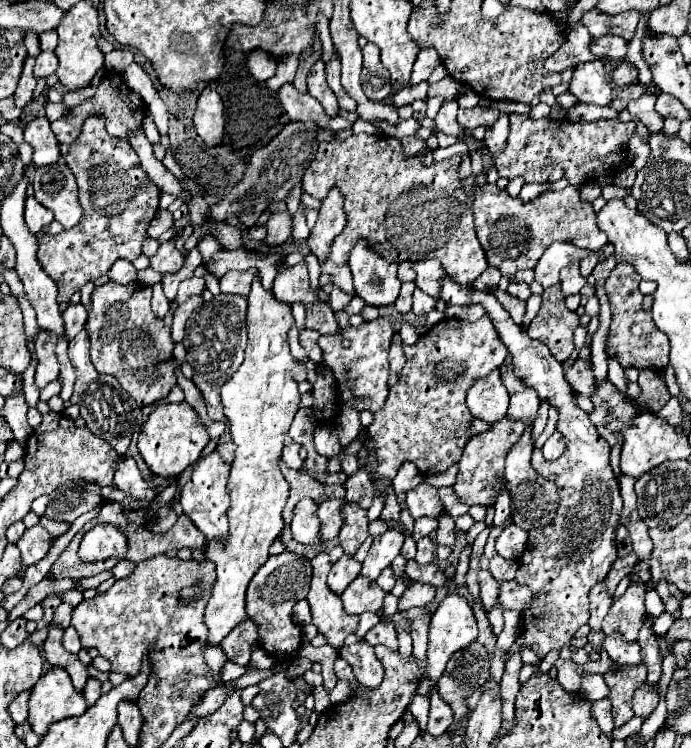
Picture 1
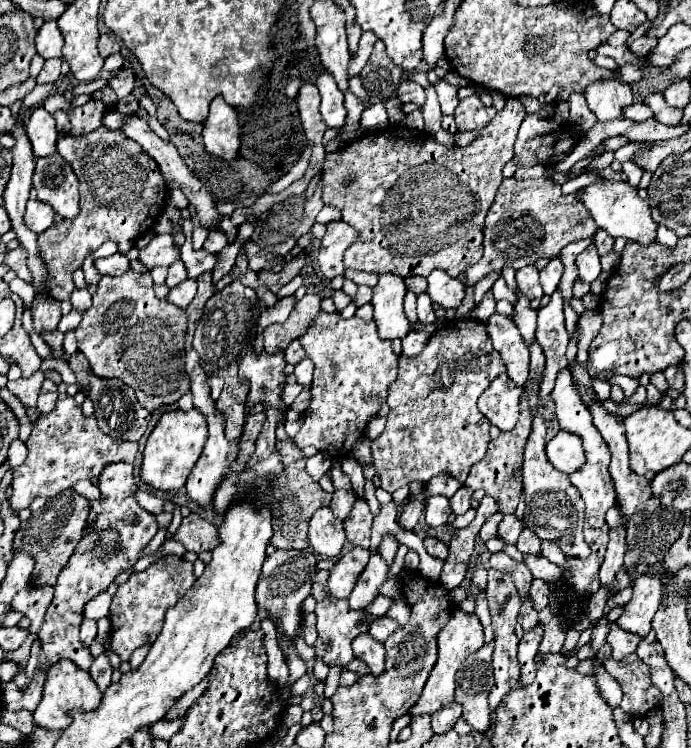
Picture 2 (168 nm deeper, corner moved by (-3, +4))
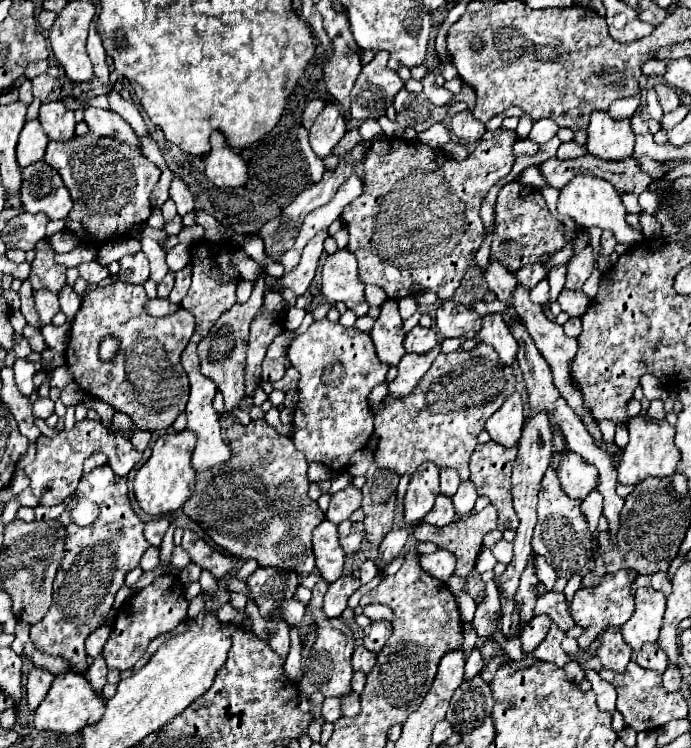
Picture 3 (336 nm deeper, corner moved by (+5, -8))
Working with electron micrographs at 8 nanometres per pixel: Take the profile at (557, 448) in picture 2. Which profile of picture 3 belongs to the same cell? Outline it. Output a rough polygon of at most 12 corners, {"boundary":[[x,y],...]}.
{"boundary":[[576,452],[558,468],[564,492],[584,500],[600,482],[598,470]]}

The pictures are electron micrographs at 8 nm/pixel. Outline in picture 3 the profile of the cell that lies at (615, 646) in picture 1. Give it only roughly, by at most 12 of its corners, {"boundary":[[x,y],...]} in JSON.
{"boundary":[[620,628],[604,632],[598,652],[604,668],[624,672],[632,648]]}

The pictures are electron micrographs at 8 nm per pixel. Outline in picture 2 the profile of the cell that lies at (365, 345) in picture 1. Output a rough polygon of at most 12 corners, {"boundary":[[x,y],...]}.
{"boundary":[[320,312],[294,442],[346,458],[398,374],[376,322]]}

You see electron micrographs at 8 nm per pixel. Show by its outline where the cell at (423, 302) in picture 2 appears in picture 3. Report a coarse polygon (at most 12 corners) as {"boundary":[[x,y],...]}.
{"boundary":[[412,328],[404,340],[408,354],[438,346],[432,328]]}

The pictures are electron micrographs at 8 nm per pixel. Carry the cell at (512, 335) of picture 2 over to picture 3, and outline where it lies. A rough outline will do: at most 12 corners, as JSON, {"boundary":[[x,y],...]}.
{"boundary":[[502,312],[486,314],[478,340],[496,348],[514,366],[516,340]]}

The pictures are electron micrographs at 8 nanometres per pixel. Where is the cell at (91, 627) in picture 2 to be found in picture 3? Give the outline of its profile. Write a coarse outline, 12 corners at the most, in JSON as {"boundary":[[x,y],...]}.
{"boundary":[[100,626],[86,640],[86,652],[100,656],[110,636],[110,626]]}

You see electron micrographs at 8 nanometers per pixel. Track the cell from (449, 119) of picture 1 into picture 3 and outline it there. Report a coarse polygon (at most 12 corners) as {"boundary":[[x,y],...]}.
{"boundary":[[434,72],[422,78],[424,94],[432,104],[444,106],[452,98],[450,90],[436,86]]}

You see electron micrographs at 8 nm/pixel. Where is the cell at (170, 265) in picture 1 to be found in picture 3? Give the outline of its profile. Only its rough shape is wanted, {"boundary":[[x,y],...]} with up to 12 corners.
{"boundary":[[144,252],[120,260],[122,282],[144,284],[150,276]]}

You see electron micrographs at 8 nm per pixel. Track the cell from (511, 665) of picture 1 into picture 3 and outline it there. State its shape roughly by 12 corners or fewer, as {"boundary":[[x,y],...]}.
{"boundary":[[536,616],[520,634],[522,648],[532,654],[546,638],[552,620]]}

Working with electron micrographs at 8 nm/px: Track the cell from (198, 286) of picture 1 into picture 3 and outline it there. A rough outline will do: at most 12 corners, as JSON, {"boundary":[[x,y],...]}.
{"boundary":[[162,298],[148,300],[144,312],[150,316],[168,316],[178,304]]}

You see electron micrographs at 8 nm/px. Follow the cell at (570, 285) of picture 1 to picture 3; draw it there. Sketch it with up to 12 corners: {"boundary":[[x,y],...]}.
{"boundary":[[594,248],[568,262],[566,286],[580,290],[594,270]]}

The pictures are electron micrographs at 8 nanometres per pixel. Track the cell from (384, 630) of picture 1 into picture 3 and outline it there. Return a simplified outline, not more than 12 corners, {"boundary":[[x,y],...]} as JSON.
{"boundary":[[390,622],[364,628],[364,646],[378,654],[390,634]]}

